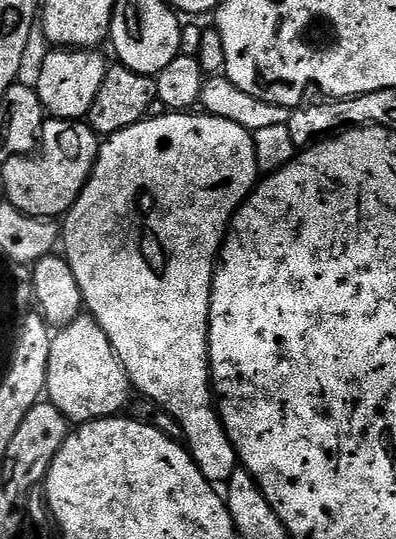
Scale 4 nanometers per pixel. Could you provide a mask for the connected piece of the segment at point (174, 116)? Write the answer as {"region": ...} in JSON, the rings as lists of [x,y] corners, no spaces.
{"region":[[[171,110],[166,114],[167,116],[152,115],[146,120],[140,120],[139,123],[129,126],[125,130],[121,130],[117,134],[106,137],[102,141],[99,156],[95,160],[95,168],[91,172],[91,177],[88,178],[87,184],[83,187],[83,192],[77,198],[77,202],[72,205],[70,211],[67,212],[65,219],[61,224],[61,252],[62,255],[67,257],[69,266],[73,270],[73,274],[77,278],[77,286],[81,286],[81,294],[83,295],[83,303],[86,311],[94,316],[96,322],[101,326],[101,330],[105,330],[105,334],[109,338],[109,342],[113,346],[113,350],[119,356],[119,361],[123,363],[123,369],[129,374],[134,391],[142,394],[146,399],[152,400],[157,406],[161,406],[175,419],[181,426],[183,431],[183,440],[185,447],[190,452],[193,462],[201,470],[201,474],[208,482],[216,486],[226,485],[227,480],[237,471],[240,467],[239,456],[235,453],[235,447],[231,444],[231,439],[227,436],[227,431],[223,428],[223,421],[219,419],[219,409],[217,401],[213,395],[211,386],[211,359],[209,358],[209,306],[211,305],[211,283],[215,277],[215,265],[219,258],[219,249],[223,246],[223,241],[230,229],[231,219],[235,217],[235,213],[239,211],[239,207],[247,201],[248,196],[255,190],[255,185],[260,179],[261,173],[258,168],[257,158],[254,154],[254,138],[252,133],[247,132],[241,126],[237,126],[237,122],[229,122],[225,118],[217,118],[216,116],[208,116],[206,114],[198,114],[199,116],[191,116],[195,114],[188,114],[183,110]]]}

